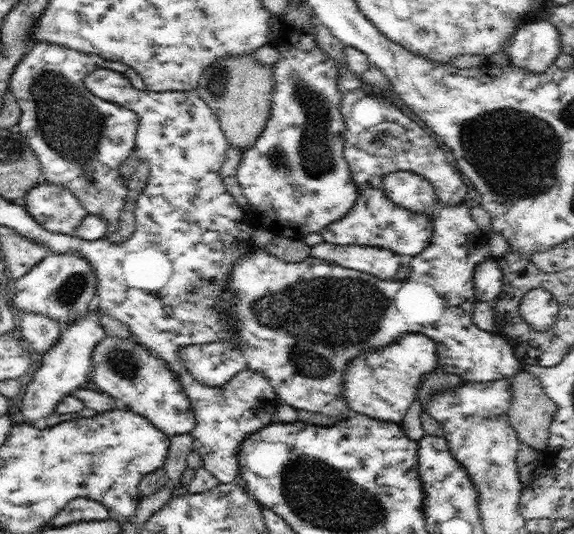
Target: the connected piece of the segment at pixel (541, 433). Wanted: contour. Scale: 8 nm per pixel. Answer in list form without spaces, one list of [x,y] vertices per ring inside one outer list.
[[[524,370],[510,378],[509,390],[512,396],[511,406],[507,411],[507,420],[515,430],[521,444],[534,449],[544,450],[547,447],[549,432],[557,405],[545,394],[541,381]]]

